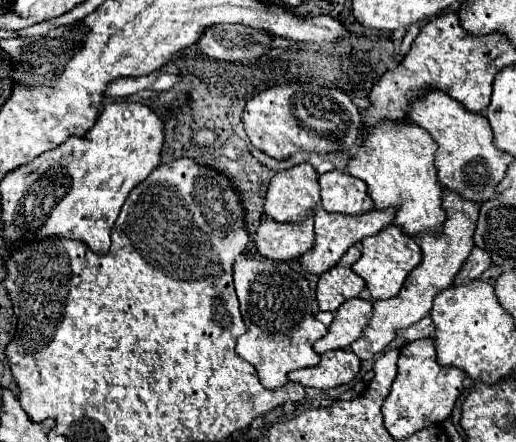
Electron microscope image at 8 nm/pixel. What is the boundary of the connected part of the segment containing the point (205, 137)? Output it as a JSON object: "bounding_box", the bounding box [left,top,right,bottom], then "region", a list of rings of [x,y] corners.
{"bounding_box":[192,129,216,147],"region":[[[198,129],[192,137],[192,143],[198,147],[210,147],[216,141],[216,133],[212,129]]]}

